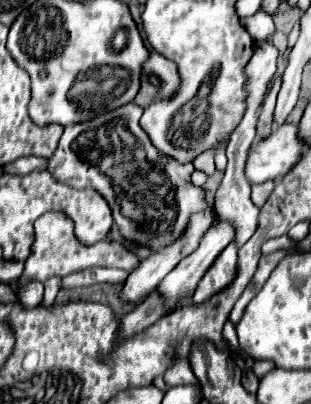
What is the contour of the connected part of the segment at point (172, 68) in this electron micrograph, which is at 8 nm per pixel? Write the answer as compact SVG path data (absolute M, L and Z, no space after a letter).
M150 50L146 64L142 64L140 92L134 98L138 106L148 106L154 98L170 98L176 94L180 76L176 64L166 60L162 54Z

